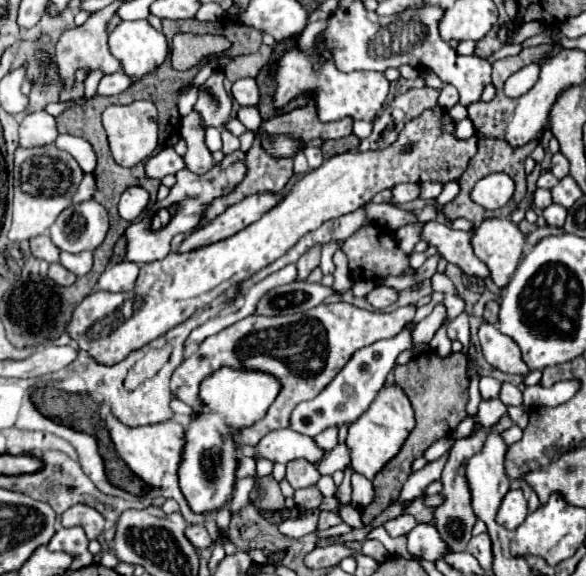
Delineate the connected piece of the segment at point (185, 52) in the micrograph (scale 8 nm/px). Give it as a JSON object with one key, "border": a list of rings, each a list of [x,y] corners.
{"border":[[[177,32],[171,42],[171,60],[175,70],[189,70],[199,60],[221,54],[221,36],[193,36]]]}

